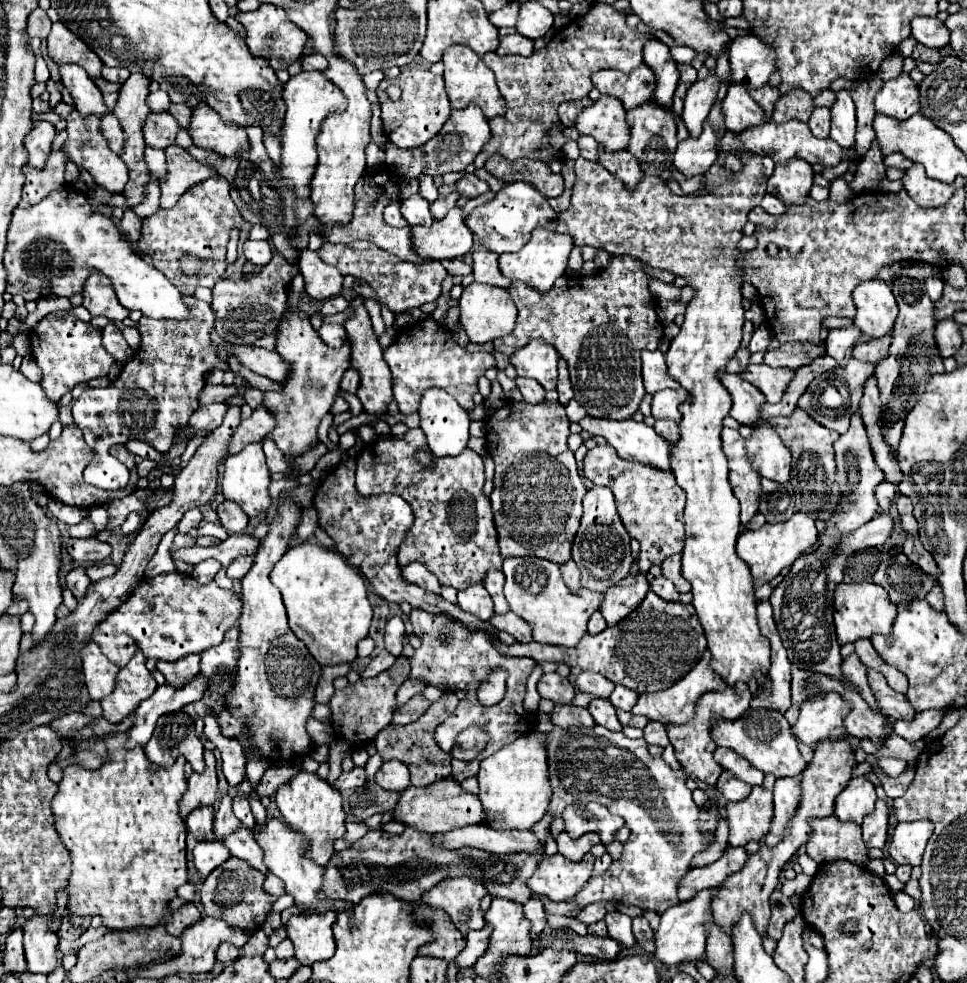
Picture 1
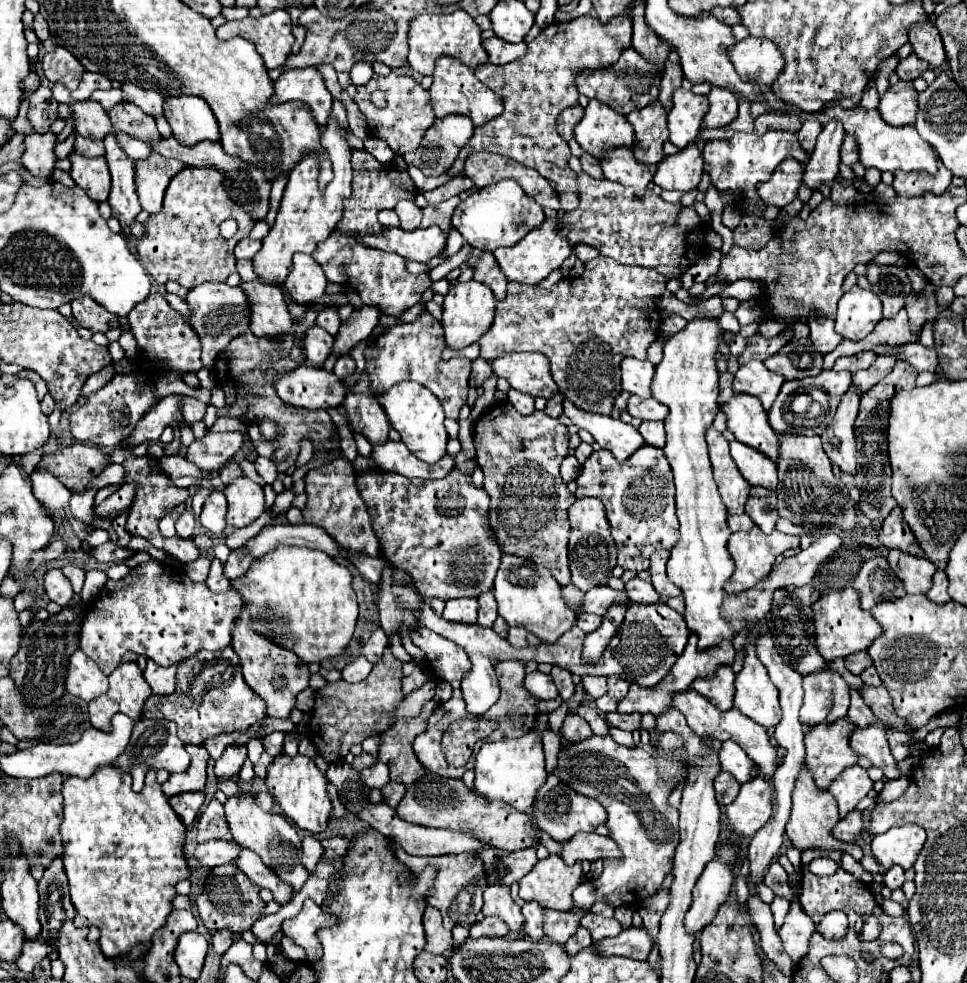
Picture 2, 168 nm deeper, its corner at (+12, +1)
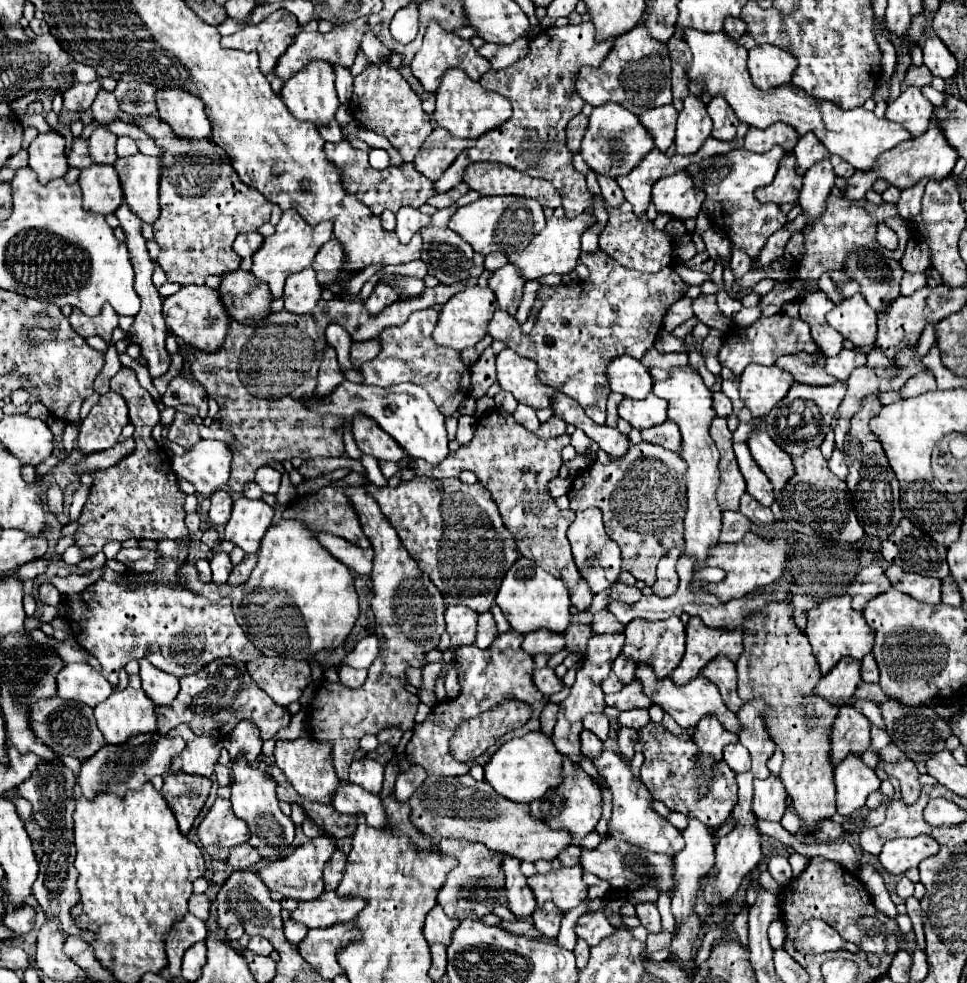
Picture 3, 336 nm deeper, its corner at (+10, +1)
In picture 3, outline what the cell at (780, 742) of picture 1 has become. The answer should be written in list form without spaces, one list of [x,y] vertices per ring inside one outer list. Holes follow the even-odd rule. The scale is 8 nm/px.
[[[639,665],[637,667],[637,673],[635,673],[635,679],[639,679],[643,683],[643,691],[649,699],[653,699],[655,705],[661,705],[667,713],[673,715],[673,719],[681,725],[681,727],[695,727],[703,717],[717,717],[721,721],[721,725],[725,729],[729,729],[731,733],[739,733],[743,729],[743,725],[739,723],[737,715],[733,711],[727,709],[727,705],[723,703],[721,699],[721,693],[719,689],[711,683],[711,681],[705,681],[701,675],[695,677],[693,681],[685,683],[685,685],[675,685],[669,677],[665,679],[657,679],[653,677],[653,671],[647,667],[647,665]]]

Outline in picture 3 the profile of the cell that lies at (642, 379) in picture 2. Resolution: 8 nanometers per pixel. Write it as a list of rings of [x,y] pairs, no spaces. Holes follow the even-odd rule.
[[[629,355],[613,359],[609,363],[607,377],[611,391],[631,399],[643,399],[653,389],[653,377],[649,375],[649,369]]]

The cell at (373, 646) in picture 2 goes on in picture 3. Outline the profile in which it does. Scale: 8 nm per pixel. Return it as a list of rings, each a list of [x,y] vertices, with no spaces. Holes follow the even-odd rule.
[[[367,635],[345,657],[343,665],[351,665],[355,669],[363,669],[363,667],[369,667],[377,659],[377,655],[379,655],[379,639],[377,639],[377,635]]]

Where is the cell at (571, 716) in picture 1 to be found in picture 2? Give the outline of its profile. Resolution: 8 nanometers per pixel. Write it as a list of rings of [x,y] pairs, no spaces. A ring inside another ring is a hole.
[[[569,715],[563,723],[563,729],[561,729],[563,737],[571,743],[575,741],[585,741],[587,737],[591,737],[591,727],[587,725],[587,721],[583,721],[579,715]]]

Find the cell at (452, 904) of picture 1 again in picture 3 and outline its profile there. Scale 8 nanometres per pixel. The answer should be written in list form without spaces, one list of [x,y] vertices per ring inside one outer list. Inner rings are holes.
[[[441,839],[439,851],[443,855],[451,855],[457,859],[457,867],[453,871],[449,871],[447,881],[441,887],[439,897],[437,897],[437,903],[447,913],[451,913],[451,917],[457,917],[457,901],[461,901],[461,899],[485,899],[485,897],[481,897],[479,889],[493,889],[493,891],[497,891],[495,895],[499,895],[499,891],[505,887],[505,875],[501,869],[505,855],[491,851],[485,845],[469,843],[469,841],[457,841],[457,839]]]

